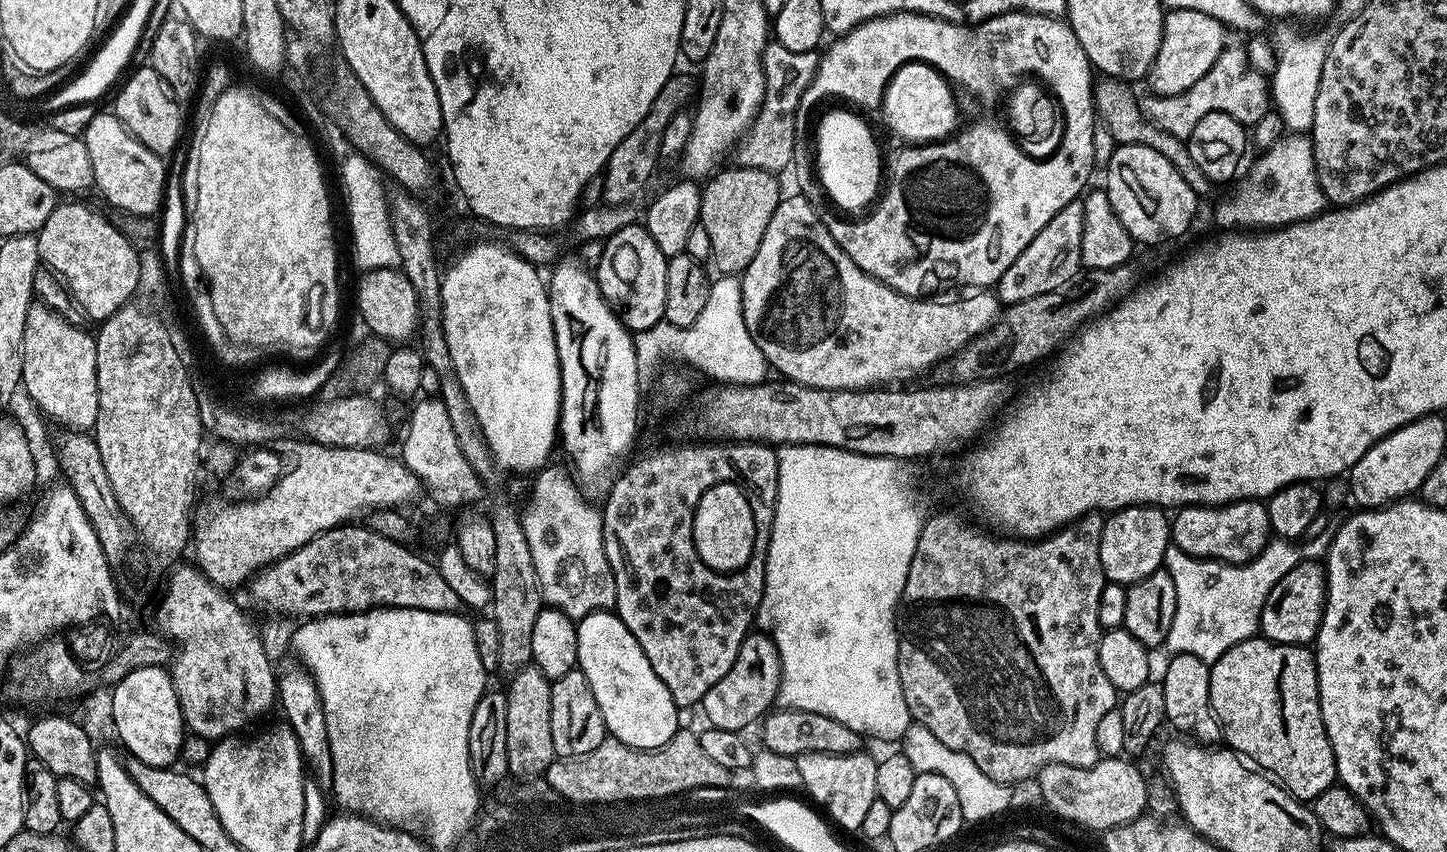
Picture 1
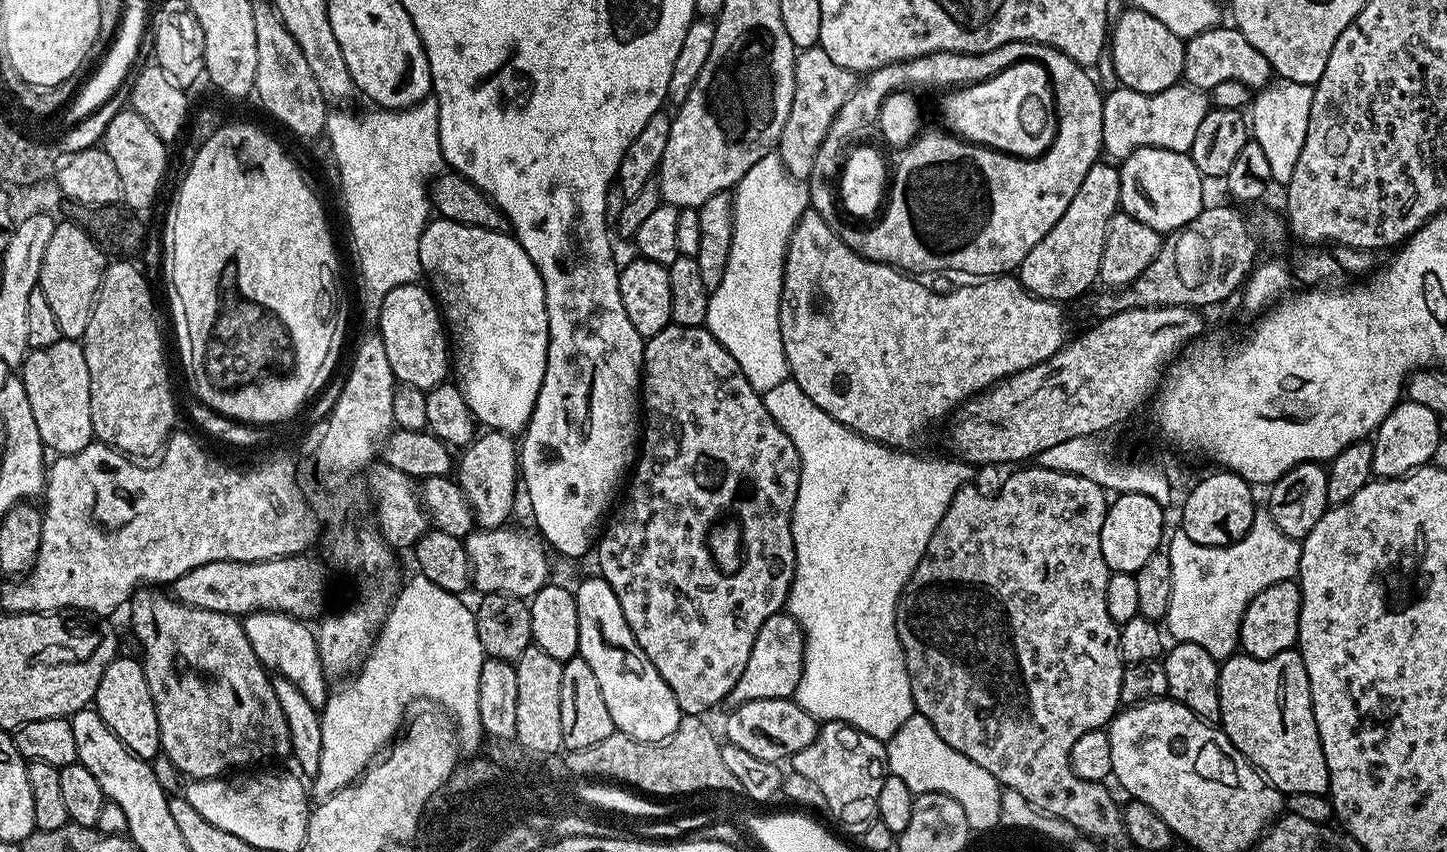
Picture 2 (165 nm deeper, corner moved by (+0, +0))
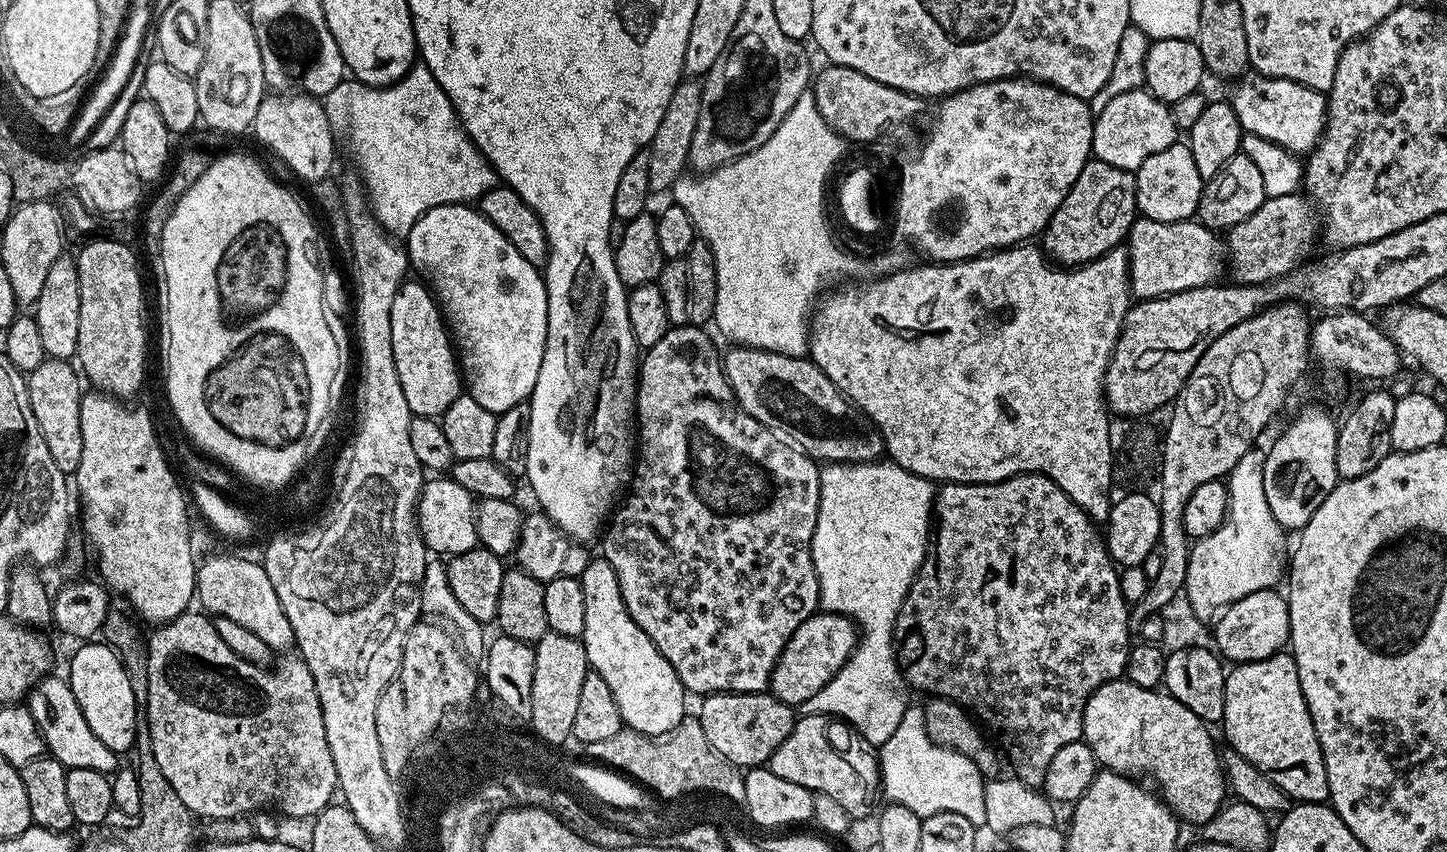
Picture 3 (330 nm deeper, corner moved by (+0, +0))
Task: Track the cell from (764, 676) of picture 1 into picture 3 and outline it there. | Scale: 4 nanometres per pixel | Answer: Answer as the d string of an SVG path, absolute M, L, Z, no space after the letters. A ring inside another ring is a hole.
M817 611L816 615L806 618L786 642L782 654L772 671L771 695L793 706L802 706L826 682L830 682L842 670L842 666L852 657L856 649L858 629L849 617L839 616L837 612Z

